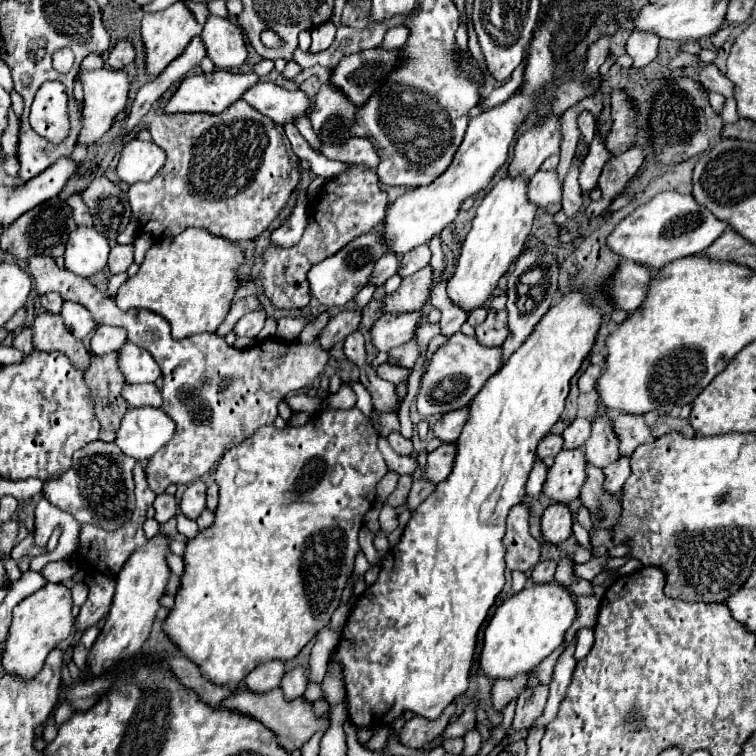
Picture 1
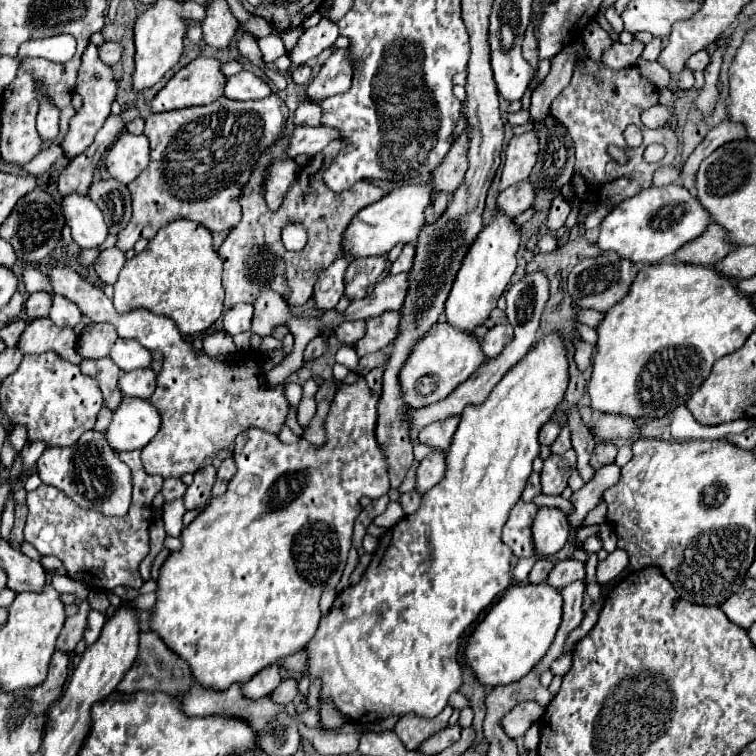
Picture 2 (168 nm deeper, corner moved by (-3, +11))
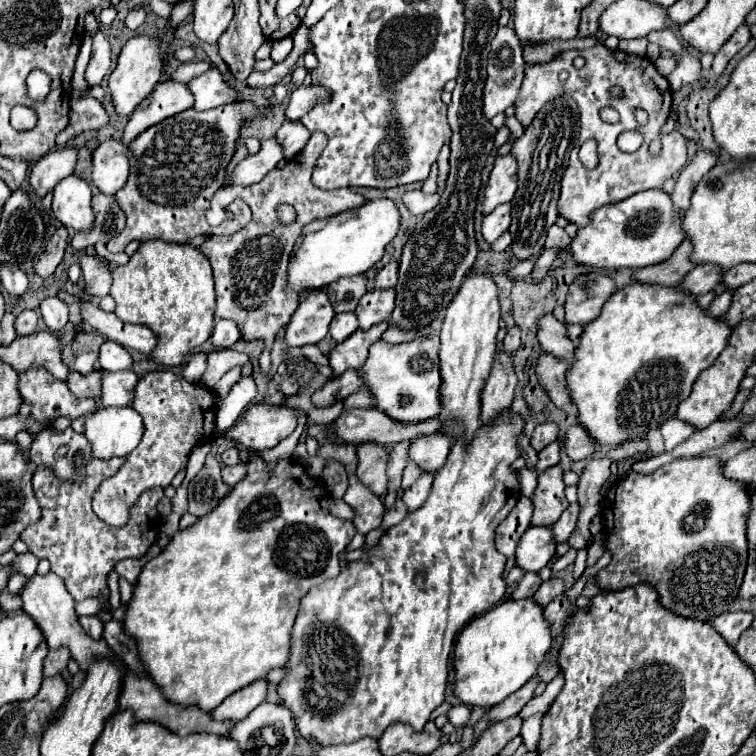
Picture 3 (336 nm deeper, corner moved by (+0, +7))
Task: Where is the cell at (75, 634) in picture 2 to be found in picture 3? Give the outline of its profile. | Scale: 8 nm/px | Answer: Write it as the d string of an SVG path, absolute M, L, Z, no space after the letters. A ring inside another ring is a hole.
M60 647L60 649L50 649L50 653L44 659L44 677L52 677L58 675L66 669L70 659L68 647Z

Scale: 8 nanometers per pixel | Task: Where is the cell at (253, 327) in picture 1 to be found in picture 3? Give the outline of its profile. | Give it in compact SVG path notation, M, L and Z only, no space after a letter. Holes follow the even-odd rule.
M220 319L220 321L216 323L214 333L212 333L212 343L214 343L218 349L230 347L230 345L234 345L238 339L240 339L240 329L238 329L236 321Z

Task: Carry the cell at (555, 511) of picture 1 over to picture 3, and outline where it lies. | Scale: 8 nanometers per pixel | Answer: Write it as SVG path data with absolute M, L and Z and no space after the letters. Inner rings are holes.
M544 525L528 527L528 533L520 539L516 549L516 565L524 571L540 571L550 563L556 555L556 537L552 537L552 529Z

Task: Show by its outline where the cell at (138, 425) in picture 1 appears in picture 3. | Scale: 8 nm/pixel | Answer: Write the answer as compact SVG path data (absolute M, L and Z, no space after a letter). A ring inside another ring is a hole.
M104 407L86 419L84 435L92 443L94 457L128 457L144 435L144 423L132 407Z

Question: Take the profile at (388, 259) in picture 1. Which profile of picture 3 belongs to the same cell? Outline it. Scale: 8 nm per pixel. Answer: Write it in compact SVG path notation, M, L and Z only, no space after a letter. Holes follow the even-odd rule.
M342 277L340 281L334 281L328 285L328 295L332 301L332 307L336 313L354 311L360 297L366 293L366 277Z

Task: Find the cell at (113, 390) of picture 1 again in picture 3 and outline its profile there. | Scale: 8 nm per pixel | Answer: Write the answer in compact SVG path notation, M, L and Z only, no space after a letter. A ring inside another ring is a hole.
M96 369L88 375L70 371L68 375L68 387L76 397L92 397L100 399L100 381L102 381L102 369Z

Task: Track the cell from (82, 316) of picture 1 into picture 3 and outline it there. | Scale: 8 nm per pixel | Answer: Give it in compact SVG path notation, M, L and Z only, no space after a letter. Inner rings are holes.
M48 297L48 299L44 299L40 303L40 315L42 315L46 327L52 333L64 329L66 323L68 323L68 317L70 317L68 305L60 297Z

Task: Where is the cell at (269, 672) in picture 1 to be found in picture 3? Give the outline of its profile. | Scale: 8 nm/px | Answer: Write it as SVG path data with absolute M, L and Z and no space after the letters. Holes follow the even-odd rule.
M258 679L250 685L246 685L244 689L232 693L216 711L212 711L212 717L240 721L266 699L266 693L268 693L268 681Z

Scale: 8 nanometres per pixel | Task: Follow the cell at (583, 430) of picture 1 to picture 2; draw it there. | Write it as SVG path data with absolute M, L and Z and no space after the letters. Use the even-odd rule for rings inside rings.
M563 427L557 441L551 445L551 453L553 455L563 455L567 449L571 449L571 433L569 433L567 427Z

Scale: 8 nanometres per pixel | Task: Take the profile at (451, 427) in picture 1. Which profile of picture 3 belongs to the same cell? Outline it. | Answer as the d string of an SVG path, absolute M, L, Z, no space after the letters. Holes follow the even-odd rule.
M442 431L434 433L434 435L418 437L418 439L412 443L410 459L416 461L422 471L436 473L436 471L444 465L452 443L454 443L454 435L442 433Z

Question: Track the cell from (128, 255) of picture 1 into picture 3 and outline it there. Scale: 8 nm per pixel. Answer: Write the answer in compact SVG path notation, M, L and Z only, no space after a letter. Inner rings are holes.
M82 255L80 267L86 281L86 291L96 297L108 295L112 285L112 267L104 265L104 259L100 255Z

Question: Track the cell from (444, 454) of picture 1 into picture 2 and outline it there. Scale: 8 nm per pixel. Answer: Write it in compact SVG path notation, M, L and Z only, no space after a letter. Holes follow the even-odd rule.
M431 451L417 467L415 489L419 493L427 493L435 483L443 479L443 473L445 473L445 455Z

